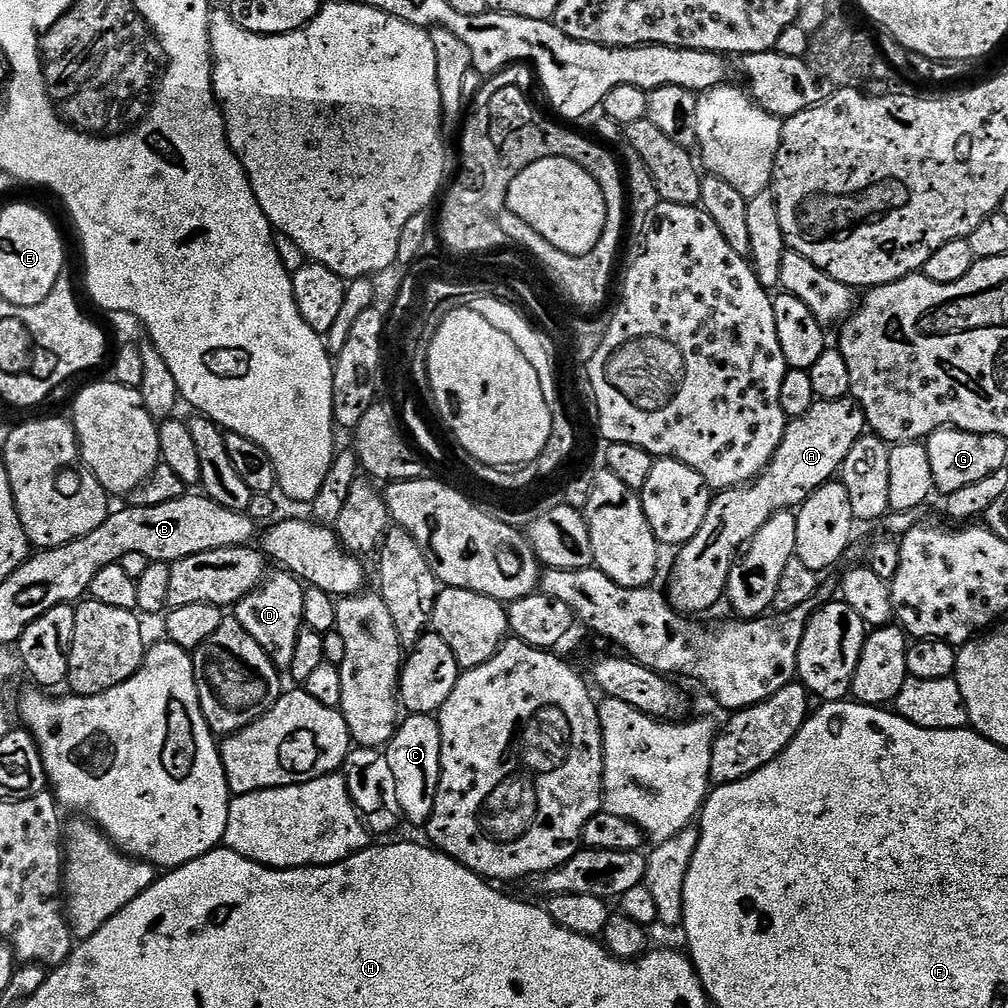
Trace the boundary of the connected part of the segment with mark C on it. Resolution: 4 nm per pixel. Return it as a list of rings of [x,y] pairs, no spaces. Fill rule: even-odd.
[[[405,715],[386,745],[386,757],[394,772],[395,803],[399,815],[412,824],[427,825],[434,810],[440,777],[440,722],[435,715]],[[405,719],[405,720],[404,720]]]

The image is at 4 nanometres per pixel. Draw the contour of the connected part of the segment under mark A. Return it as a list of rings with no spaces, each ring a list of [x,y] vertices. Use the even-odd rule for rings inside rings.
[[[851,398],[817,400],[806,414],[789,419],[784,425],[782,442],[767,468],[751,484],[717,491],[708,507],[706,522],[702,522],[702,530],[679,549],[680,557],[672,564],[672,577],[666,587],[672,607],[681,614],[700,614],[696,612],[714,607],[719,600],[721,603],[738,550],[774,514],[799,509],[814,490],[829,483],[841,471],[847,454],[865,432],[864,411]]]

